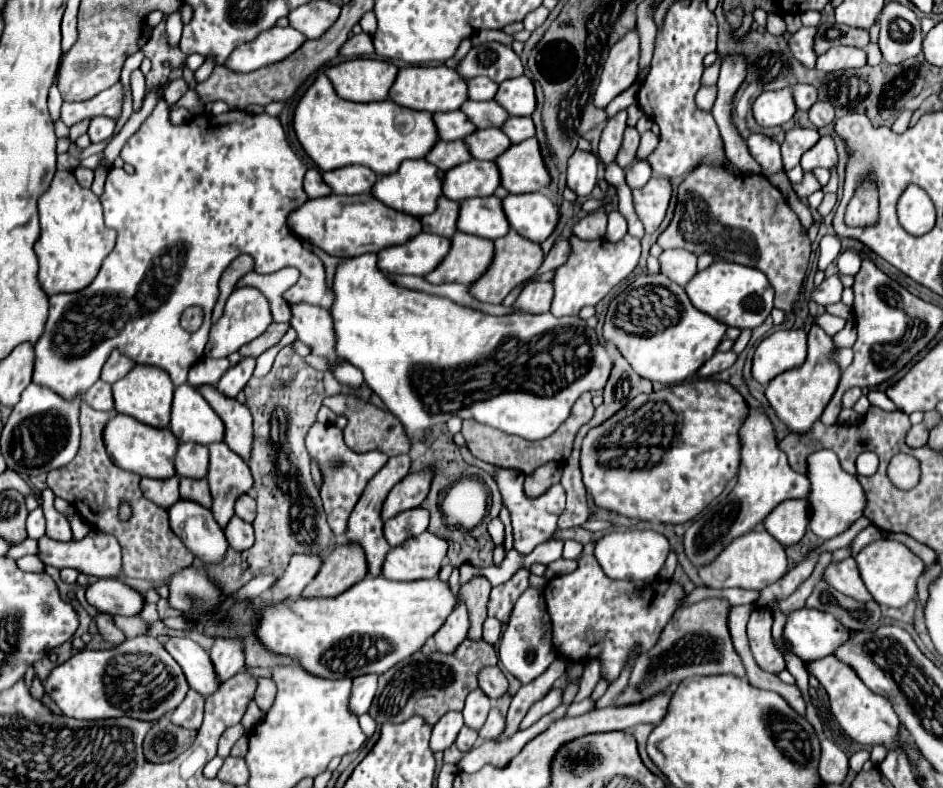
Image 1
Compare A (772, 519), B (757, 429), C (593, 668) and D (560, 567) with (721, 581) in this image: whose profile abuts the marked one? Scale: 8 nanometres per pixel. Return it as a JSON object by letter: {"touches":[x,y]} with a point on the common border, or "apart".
{"A":{"touches":[775,538]},"B":{"touches":[726,546]},"C":"apart","D":"apart"}

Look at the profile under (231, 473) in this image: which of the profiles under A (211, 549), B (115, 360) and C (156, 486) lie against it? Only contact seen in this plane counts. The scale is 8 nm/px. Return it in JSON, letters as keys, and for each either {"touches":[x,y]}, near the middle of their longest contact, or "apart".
{"A":{"touches":[214,519]},"B":"apart","C":"apart"}

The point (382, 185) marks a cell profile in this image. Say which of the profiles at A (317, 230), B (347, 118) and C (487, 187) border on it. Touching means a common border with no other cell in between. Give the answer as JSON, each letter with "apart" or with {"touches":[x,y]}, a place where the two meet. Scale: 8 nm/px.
{"A":{"touches":[392,207]},"B":{"touches":[400,165]},"C":{"touches":[442,183]}}

